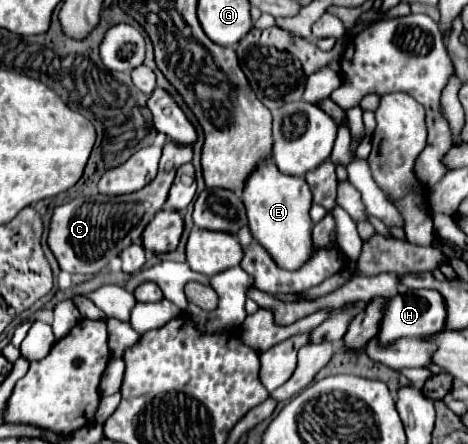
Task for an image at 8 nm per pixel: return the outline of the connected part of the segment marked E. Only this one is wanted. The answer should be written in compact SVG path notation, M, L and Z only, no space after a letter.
M265 160L249 176L243 188L243 202L247 208L251 236L269 252L269 256L273 256L277 266L285 270L301 268L301 264L305 264L305 260L313 256L315 252L315 244L311 238L313 222L309 218L311 190L305 178L281 174L273 160Z

